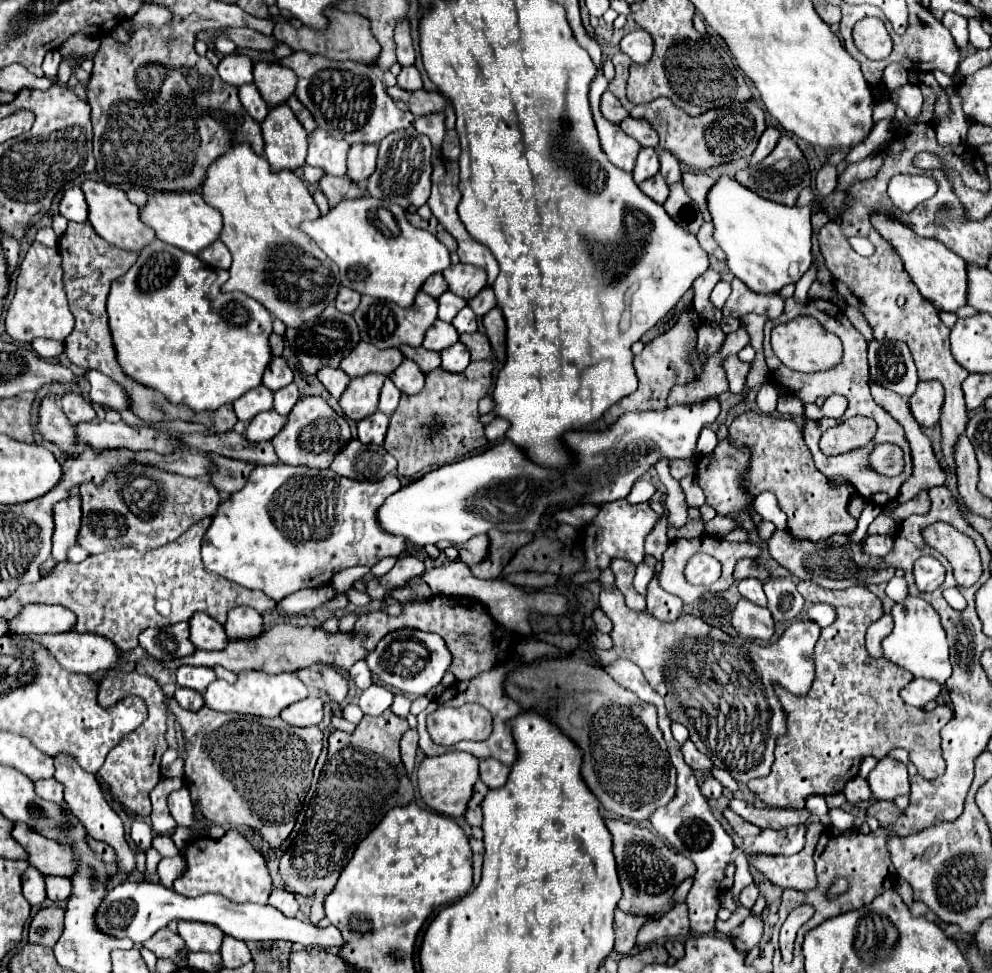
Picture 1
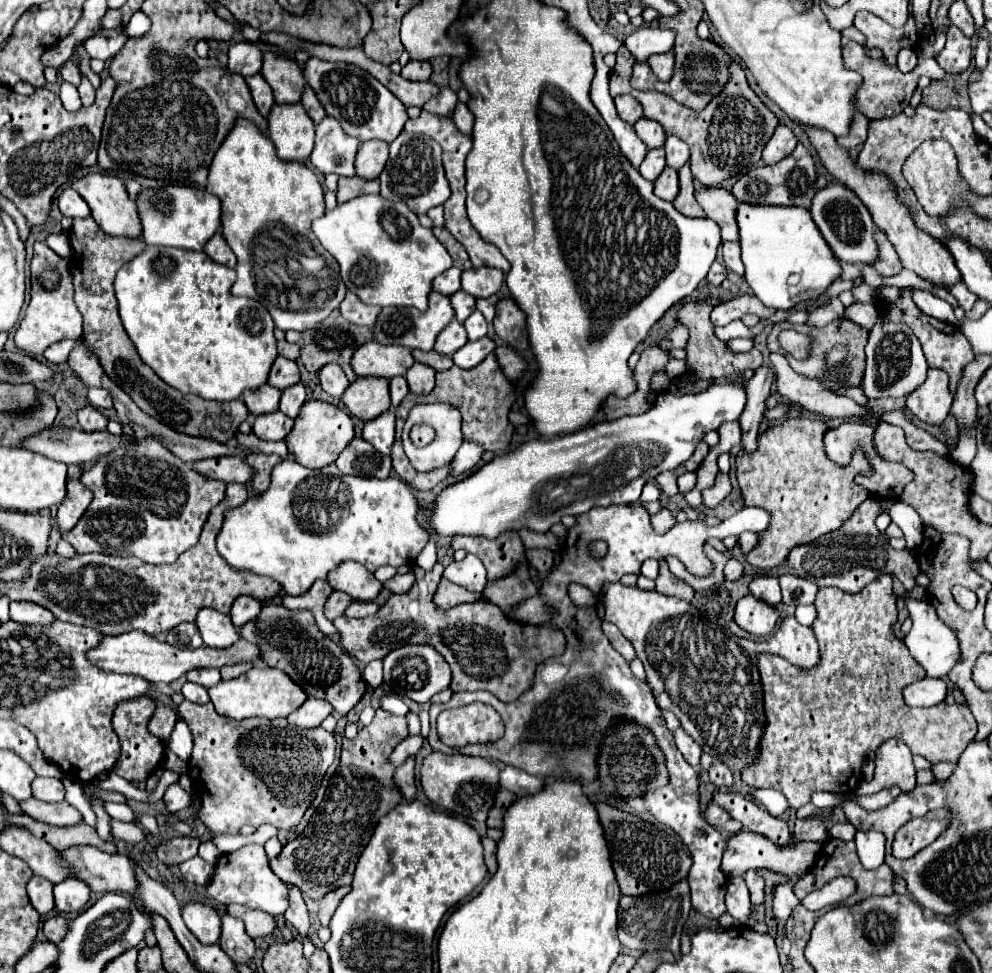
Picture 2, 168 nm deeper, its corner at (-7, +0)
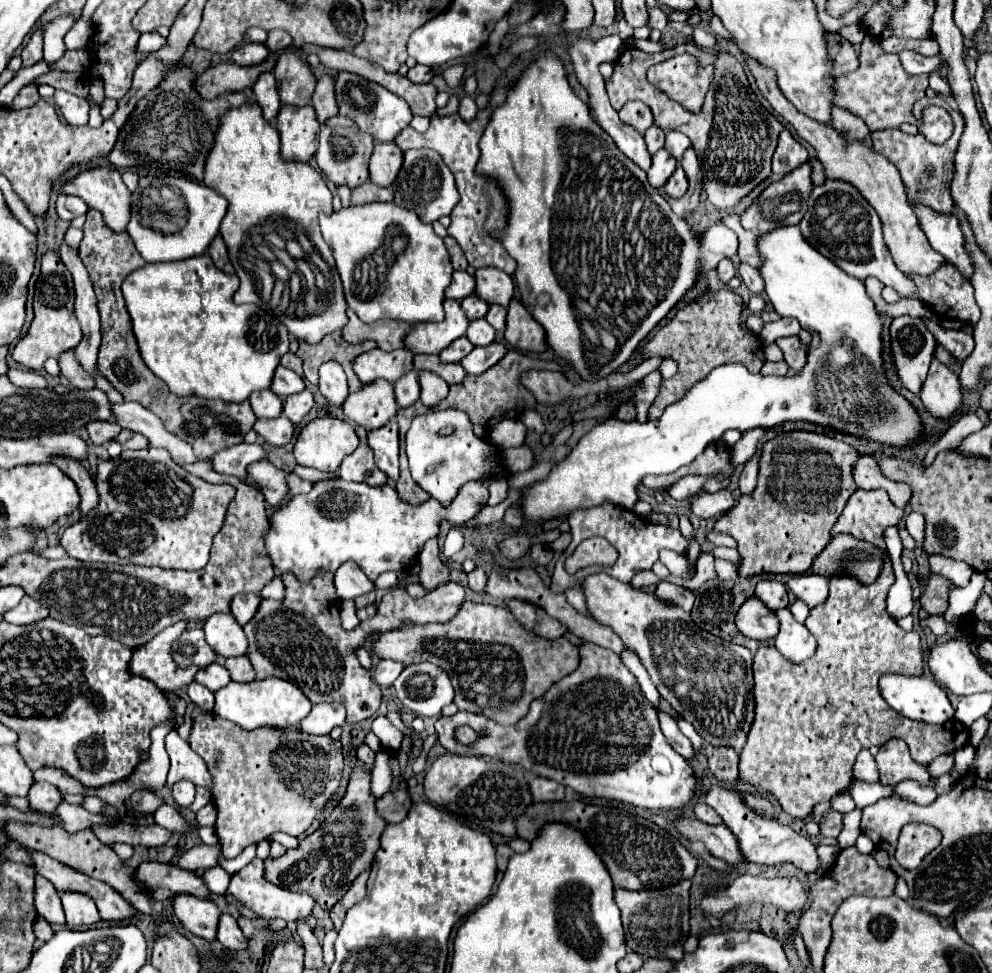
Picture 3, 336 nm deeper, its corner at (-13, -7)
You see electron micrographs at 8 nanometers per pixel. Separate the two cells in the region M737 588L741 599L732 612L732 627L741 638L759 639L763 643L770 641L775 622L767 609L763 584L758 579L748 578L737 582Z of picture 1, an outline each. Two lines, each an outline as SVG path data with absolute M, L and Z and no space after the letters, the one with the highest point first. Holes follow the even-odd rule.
M742 579L742 581L737 582L737 588L741 598L747 599L754 605L767 607L767 598L764 594L763 584L758 579Z
M743 598L733 609L731 624L741 638L759 639L763 643L770 641L775 632L775 622L770 610L767 607L754 605L754 603Z

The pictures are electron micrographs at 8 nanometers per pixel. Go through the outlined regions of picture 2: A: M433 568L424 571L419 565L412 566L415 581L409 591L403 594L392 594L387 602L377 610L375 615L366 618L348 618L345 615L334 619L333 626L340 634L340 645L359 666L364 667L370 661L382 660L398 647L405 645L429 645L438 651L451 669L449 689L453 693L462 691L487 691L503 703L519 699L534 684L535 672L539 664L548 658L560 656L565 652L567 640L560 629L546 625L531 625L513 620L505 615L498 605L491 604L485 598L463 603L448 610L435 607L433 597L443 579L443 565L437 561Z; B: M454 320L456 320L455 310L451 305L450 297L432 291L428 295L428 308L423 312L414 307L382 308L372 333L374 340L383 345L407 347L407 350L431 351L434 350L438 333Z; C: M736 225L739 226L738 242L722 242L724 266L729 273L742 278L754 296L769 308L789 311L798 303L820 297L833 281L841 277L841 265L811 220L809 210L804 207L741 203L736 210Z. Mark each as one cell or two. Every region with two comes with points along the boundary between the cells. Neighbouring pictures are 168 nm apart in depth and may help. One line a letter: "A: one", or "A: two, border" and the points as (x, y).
A: one
B: one
C: two, border (738, 242), (741, 249), (740, 258), (744, 267), (742, 277)

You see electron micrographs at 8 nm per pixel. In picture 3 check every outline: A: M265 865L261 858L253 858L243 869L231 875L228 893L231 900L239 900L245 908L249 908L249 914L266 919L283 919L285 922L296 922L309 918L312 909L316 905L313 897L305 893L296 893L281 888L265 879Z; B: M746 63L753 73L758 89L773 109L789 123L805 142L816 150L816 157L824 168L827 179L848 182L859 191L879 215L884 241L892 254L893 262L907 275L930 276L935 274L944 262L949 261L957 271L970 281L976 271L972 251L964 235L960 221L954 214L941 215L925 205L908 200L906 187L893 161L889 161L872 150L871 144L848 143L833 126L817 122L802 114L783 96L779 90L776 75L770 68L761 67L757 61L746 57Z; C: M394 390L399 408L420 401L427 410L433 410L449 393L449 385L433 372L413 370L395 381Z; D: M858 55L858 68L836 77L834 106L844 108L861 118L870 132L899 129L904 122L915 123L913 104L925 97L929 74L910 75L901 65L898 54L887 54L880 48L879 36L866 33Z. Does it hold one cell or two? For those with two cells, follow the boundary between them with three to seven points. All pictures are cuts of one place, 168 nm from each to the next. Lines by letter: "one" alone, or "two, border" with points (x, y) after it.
A: one
B: two, border (911, 202), (910, 205), (928, 243), (945, 261)
C: two, border (418, 372), (417, 381), (419, 384), (420, 400)
D: one

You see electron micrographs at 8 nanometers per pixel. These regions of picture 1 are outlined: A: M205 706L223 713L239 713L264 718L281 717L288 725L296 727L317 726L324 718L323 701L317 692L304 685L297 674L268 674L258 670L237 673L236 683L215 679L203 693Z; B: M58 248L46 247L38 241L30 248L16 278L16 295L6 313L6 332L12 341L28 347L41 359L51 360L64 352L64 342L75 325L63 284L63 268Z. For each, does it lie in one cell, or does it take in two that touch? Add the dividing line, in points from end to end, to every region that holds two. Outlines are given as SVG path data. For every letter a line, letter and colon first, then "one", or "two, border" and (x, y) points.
A: two, border (313, 692), (289, 704), (279, 716)
B: two, border (62, 342), (53, 338), (37, 337), (27, 344)

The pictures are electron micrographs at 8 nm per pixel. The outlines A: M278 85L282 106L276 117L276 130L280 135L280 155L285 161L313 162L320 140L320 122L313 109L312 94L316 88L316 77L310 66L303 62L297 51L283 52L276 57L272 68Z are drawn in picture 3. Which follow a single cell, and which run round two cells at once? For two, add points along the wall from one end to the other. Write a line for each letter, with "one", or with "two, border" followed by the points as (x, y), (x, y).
A: two, border (310, 104), (302, 106), (282, 105)

